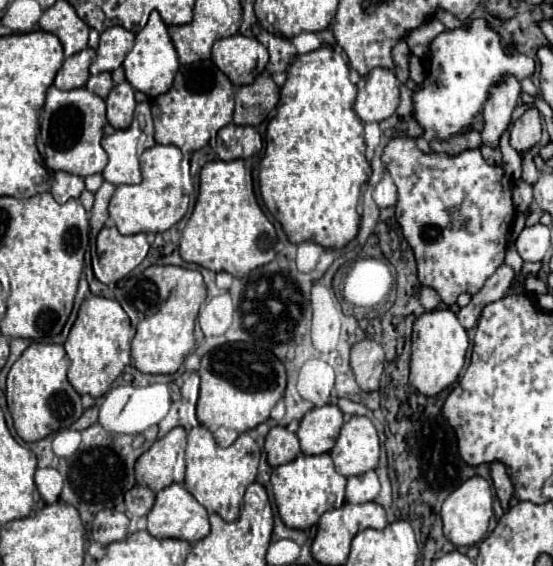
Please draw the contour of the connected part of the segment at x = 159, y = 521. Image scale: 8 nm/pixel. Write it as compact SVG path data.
M170 484L168 488L164 488L156 494L156 502L148 514L148 532L160 540L178 538L178 540L186 540L186 542L194 544L194 542L206 538L210 532L208 512L204 510L204 506L200 506L196 502L196 498L182 484Z

